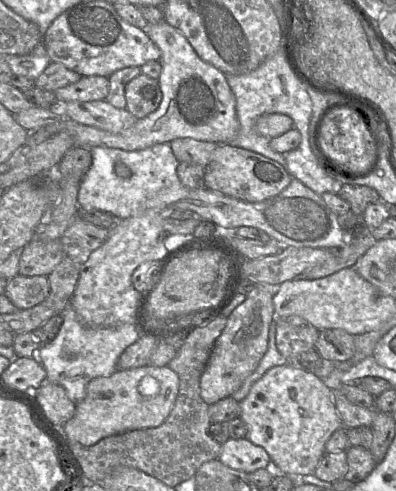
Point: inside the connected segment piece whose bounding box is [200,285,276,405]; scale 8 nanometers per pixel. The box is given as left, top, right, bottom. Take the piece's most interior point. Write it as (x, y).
(236, 354)

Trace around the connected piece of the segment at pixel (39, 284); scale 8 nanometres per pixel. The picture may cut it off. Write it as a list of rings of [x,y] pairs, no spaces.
[[[17,275],[8,280],[5,295],[19,310],[30,309],[42,303],[49,295],[47,276]]]

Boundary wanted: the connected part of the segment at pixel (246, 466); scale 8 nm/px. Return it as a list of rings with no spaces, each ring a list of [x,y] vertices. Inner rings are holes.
[[[229,438],[222,446],[218,458],[224,465],[245,473],[253,473],[258,469],[272,468],[268,453],[247,438]]]

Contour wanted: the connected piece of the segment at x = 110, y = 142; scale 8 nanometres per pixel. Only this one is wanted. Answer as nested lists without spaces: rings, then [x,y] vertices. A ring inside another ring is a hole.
[[[166,21],[148,24],[144,30],[161,51],[162,72],[158,78],[162,91],[159,107],[148,116],[137,119],[134,125],[118,133],[83,125],[69,118],[45,125],[47,132],[68,132],[76,146],[92,148],[106,146],[125,151],[142,150],[176,138],[192,138],[218,145],[232,142],[240,124],[236,115],[236,99],[224,73],[201,60],[187,39]]]

